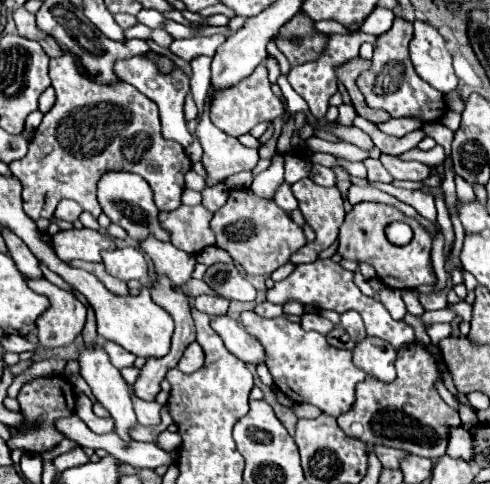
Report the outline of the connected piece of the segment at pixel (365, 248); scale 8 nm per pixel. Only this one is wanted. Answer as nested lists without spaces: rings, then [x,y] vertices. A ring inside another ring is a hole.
[[[360,202],[352,208],[350,214],[346,214],[344,224],[341,225],[338,234],[338,254],[346,260],[354,262],[370,262],[376,268],[378,278],[388,286],[388,288],[398,288],[398,290],[414,290],[422,284],[436,284],[436,276],[430,264],[430,248],[432,248],[432,236],[430,232],[414,218],[402,214],[396,206],[388,204],[378,204],[378,202]],[[400,220],[408,222],[408,226],[414,230],[414,240],[408,246],[394,246],[388,242],[384,228],[386,224]]]

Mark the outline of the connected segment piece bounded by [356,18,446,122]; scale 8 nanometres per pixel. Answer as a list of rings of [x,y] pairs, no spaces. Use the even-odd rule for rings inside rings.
[[[396,18],[392,28],[384,32],[378,38],[376,46],[376,58],[372,58],[372,66],[362,72],[356,80],[356,86],[366,98],[366,104],[370,108],[380,108],[390,114],[390,118],[400,116],[422,116],[424,122],[436,122],[446,112],[446,100],[444,94],[426,84],[414,70],[410,56],[408,56],[408,44],[412,40],[412,24]]]

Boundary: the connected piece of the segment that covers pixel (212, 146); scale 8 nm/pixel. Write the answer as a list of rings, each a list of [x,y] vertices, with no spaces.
[[[210,86],[204,98],[204,110],[198,116],[198,126],[194,130],[194,136],[198,138],[204,150],[200,162],[206,170],[206,178],[204,178],[206,186],[216,186],[232,174],[252,170],[258,162],[258,150],[242,146],[238,138],[224,134],[210,122],[208,110],[210,110],[212,94],[214,94],[212,90],[214,88]]]

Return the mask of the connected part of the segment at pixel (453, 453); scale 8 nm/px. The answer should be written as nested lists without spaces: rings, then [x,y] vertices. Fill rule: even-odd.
[[[462,426],[452,430],[452,436],[448,440],[448,456],[462,458],[466,462],[474,460],[474,438]]]

